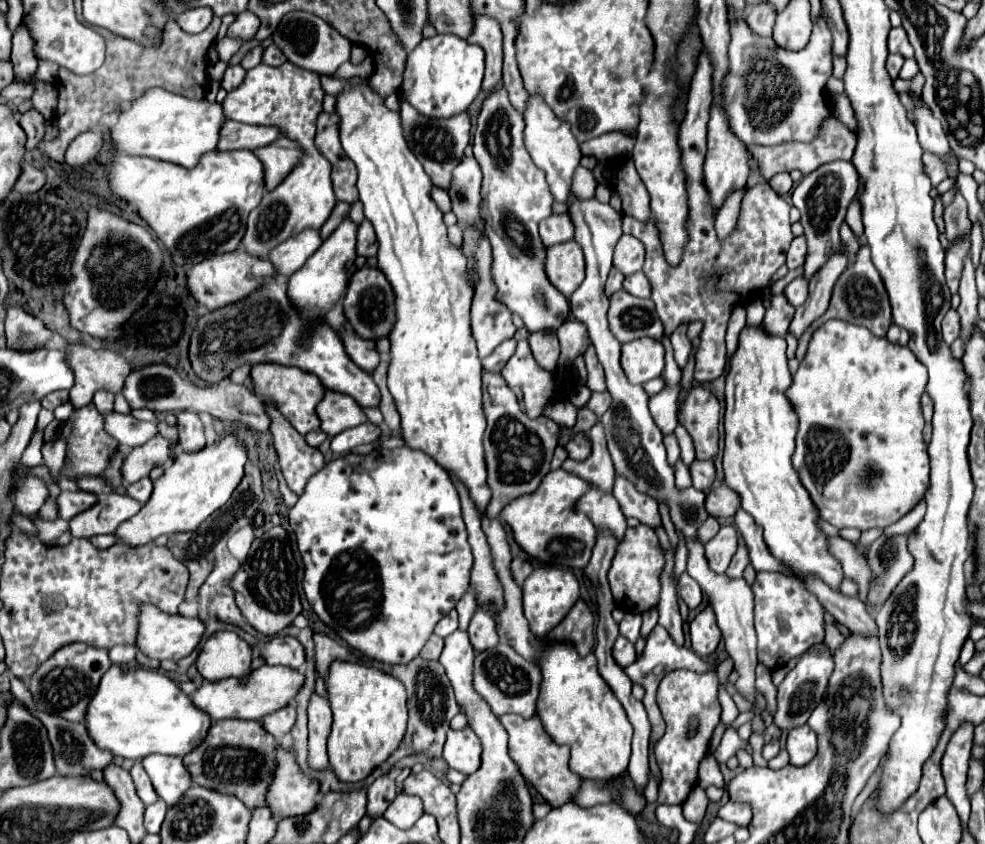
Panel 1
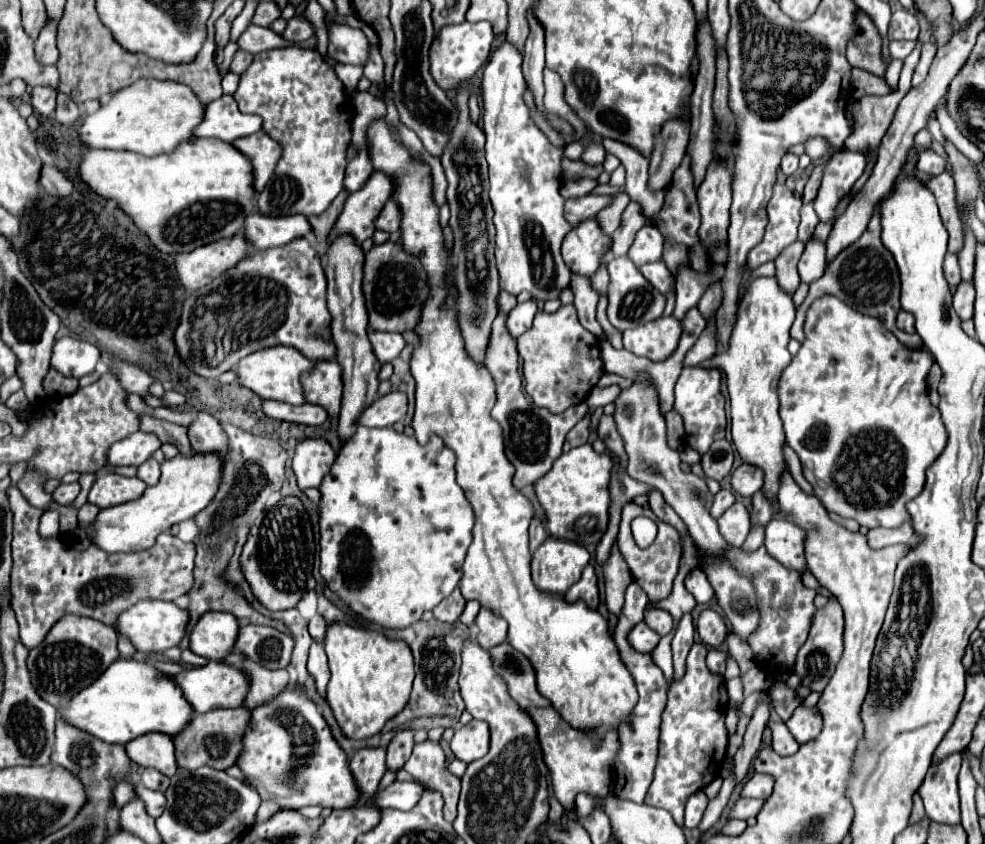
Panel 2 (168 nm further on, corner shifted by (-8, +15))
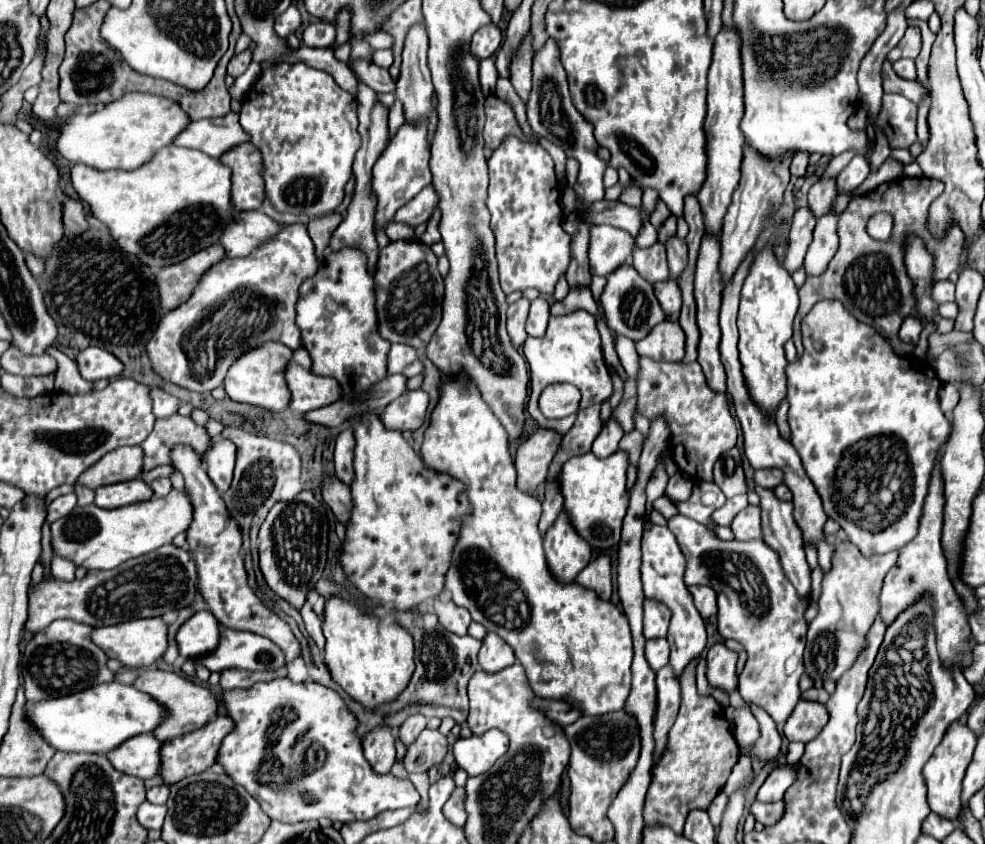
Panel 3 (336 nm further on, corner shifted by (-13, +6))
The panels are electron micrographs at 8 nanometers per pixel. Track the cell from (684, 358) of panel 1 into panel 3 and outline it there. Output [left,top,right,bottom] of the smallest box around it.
[666,238,688,280]

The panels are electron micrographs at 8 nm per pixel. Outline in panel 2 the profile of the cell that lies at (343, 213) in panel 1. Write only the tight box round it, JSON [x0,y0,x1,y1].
[309,191,349,245]

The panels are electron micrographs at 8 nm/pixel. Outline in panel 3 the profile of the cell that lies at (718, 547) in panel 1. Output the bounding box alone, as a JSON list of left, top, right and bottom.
[730,506,762,542]

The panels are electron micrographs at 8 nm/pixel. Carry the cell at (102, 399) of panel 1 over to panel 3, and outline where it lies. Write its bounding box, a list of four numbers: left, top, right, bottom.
[142,414,210,470]

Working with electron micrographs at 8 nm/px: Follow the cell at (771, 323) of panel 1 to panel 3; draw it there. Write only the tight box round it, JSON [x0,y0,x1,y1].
[782,206,816,274]

